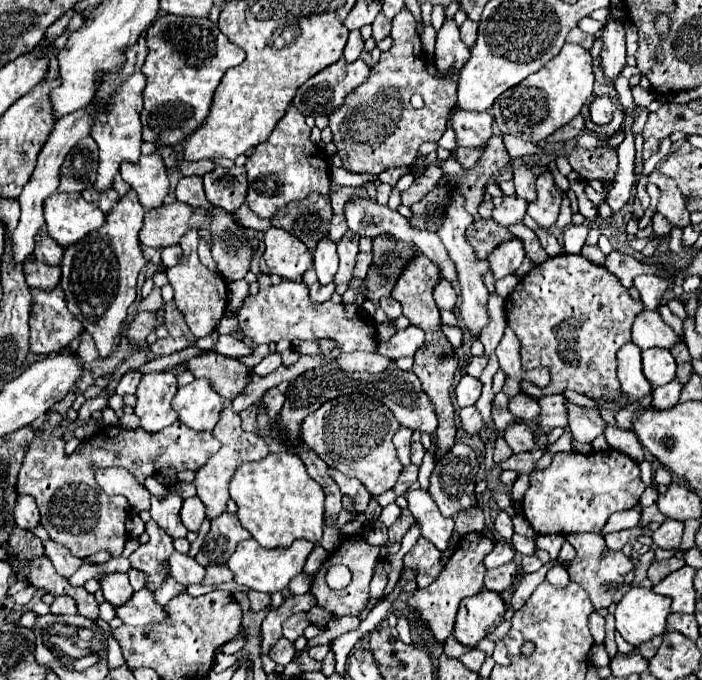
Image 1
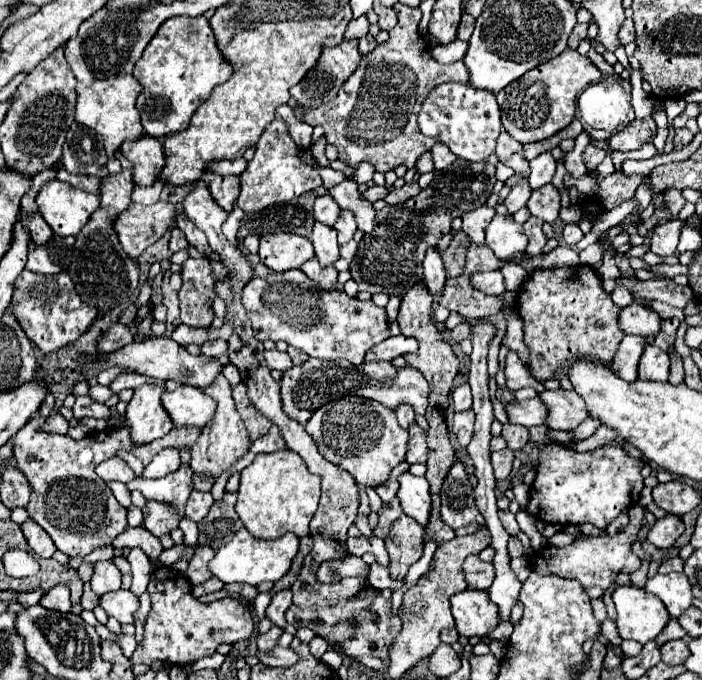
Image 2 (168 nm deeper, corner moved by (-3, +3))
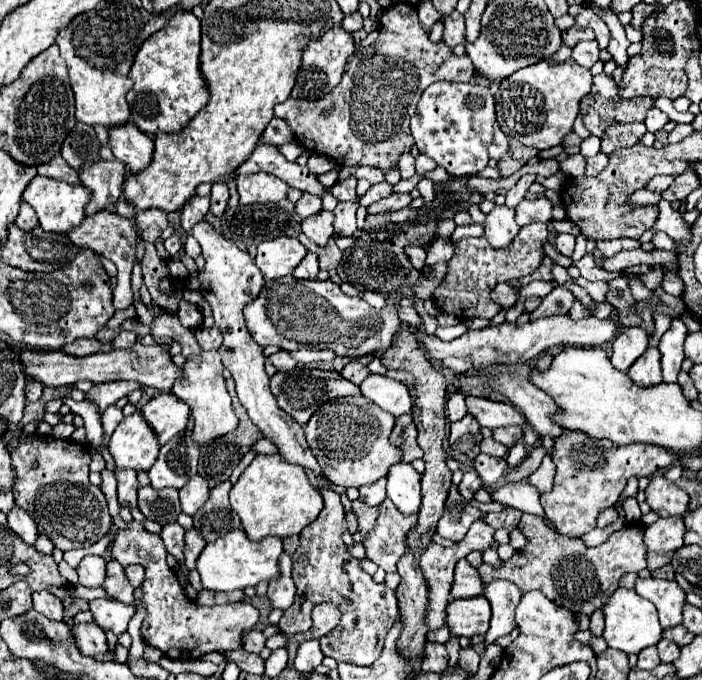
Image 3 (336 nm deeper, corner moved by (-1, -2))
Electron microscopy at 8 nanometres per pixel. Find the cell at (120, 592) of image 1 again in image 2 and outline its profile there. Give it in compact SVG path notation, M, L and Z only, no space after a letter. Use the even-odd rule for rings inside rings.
M107 560L107 562L95 562L95 572L91 578L91 590L99 596L107 592L115 592L121 588L121 572L119 568Z

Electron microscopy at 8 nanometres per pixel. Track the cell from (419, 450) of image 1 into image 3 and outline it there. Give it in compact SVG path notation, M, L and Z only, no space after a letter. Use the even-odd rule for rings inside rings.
M409 413L395 419L395 427L393 427L389 439L393 445L397 445L403 451L401 461L411 463L415 459L421 459L421 447L417 445L417 429L415 429L413 417Z

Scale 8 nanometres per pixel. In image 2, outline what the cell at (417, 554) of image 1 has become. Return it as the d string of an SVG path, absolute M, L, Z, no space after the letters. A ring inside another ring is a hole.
M401 516L391 526L391 538L385 540L391 564L391 578L403 580L411 564L415 564L423 556L423 536L425 530L409 516Z

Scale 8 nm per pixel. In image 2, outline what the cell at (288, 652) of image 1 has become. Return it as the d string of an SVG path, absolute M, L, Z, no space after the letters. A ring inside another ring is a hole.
M271 626L271 630L269 630L269 632L259 634L259 636L255 638L255 644L257 644L257 648L259 648L259 650L263 650L263 652L271 652L271 650L277 646L277 642L279 642L281 634L283 634L283 630L281 630L281 628Z

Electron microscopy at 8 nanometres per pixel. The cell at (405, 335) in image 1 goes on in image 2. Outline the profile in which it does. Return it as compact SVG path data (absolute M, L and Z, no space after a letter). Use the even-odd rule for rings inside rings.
M391 336L387 340L383 340L381 344L377 344L375 348L371 348L365 354L365 362L367 360L393 360L397 356L403 356L407 352L415 352L417 350L417 340L409 338L409 336Z

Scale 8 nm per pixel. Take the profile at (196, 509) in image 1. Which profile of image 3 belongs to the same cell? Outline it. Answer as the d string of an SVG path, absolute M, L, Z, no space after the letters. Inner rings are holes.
M193 475L181 489L179 489L179 495L181 495L181 507L187 515L195 515L197 509L201 509L205 505L205 501L209 499L209 487L205 483L203 477L199 475Z

